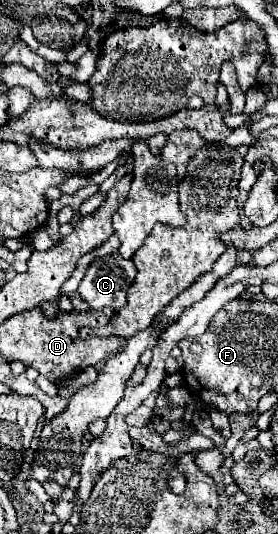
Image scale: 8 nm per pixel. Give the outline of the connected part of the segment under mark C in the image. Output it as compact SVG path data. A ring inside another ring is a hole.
M113 253L95 259L89 265L77 291L91 309L121 309L127 303L127 291L133 285L135 277L137 269L133 261L123 259L119 253Z

